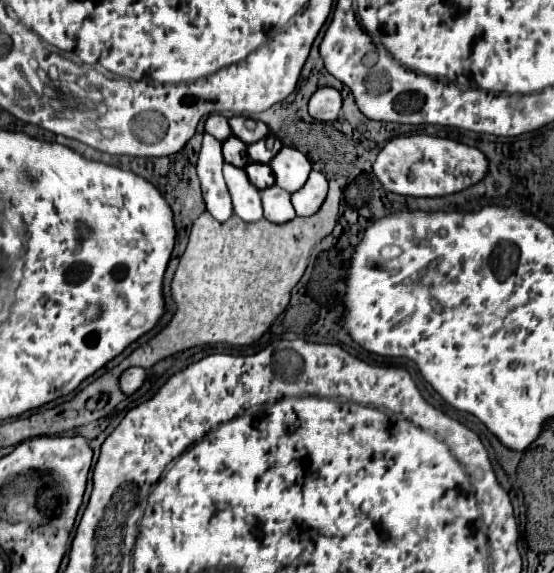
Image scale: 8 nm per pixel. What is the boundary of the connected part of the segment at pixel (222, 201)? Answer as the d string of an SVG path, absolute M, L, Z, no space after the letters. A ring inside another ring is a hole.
M209 134L203 138L203 146L199 152L199 162L197 162L197 174L201 180L201 190L203 198L207 204L207 210L219 220L225 222L231 214L231 198L223 180L223 152L221 152L221 142Z

